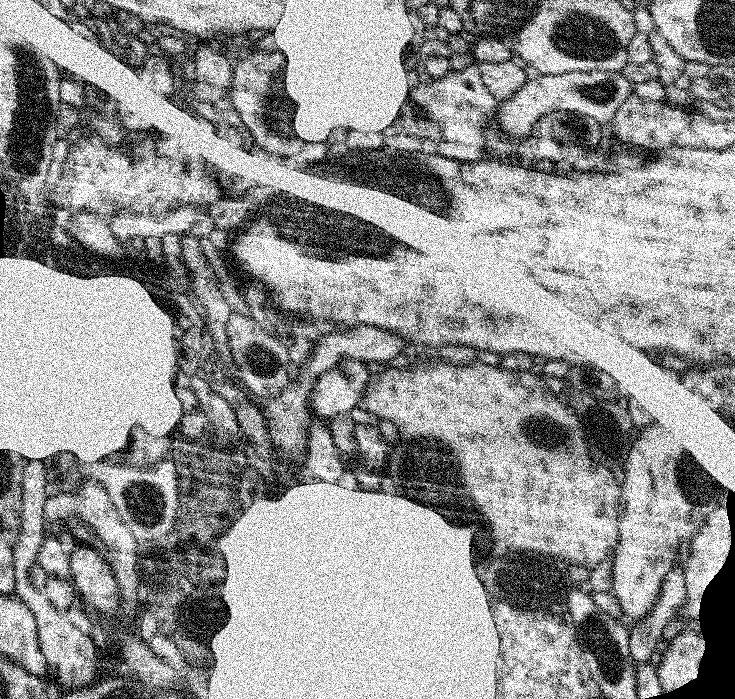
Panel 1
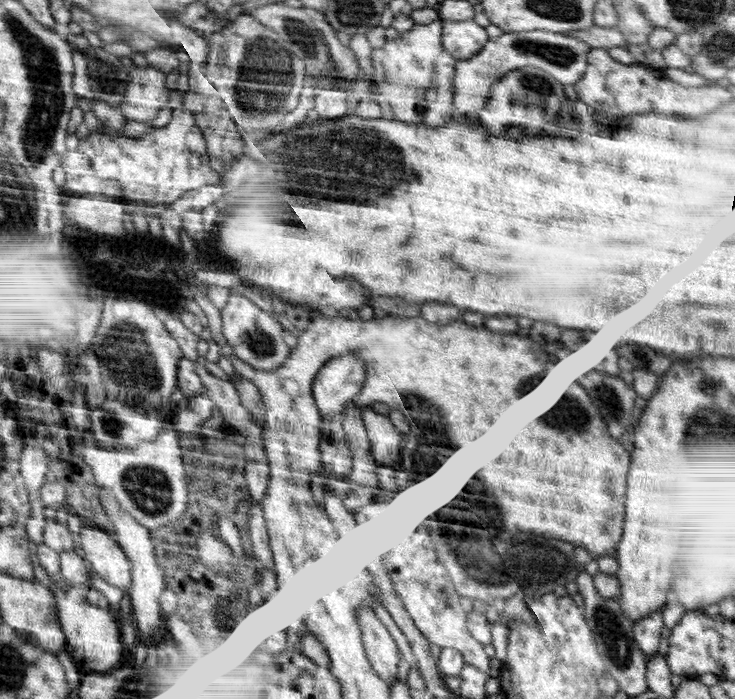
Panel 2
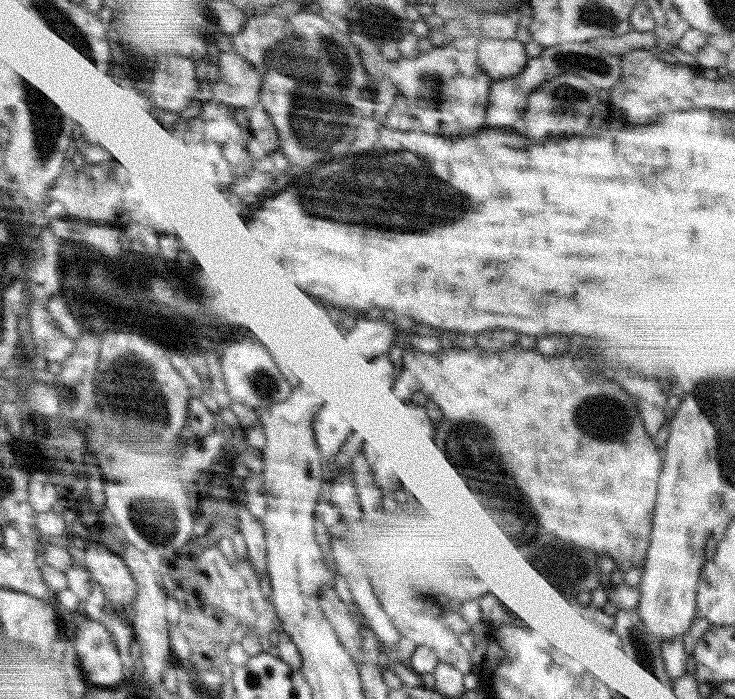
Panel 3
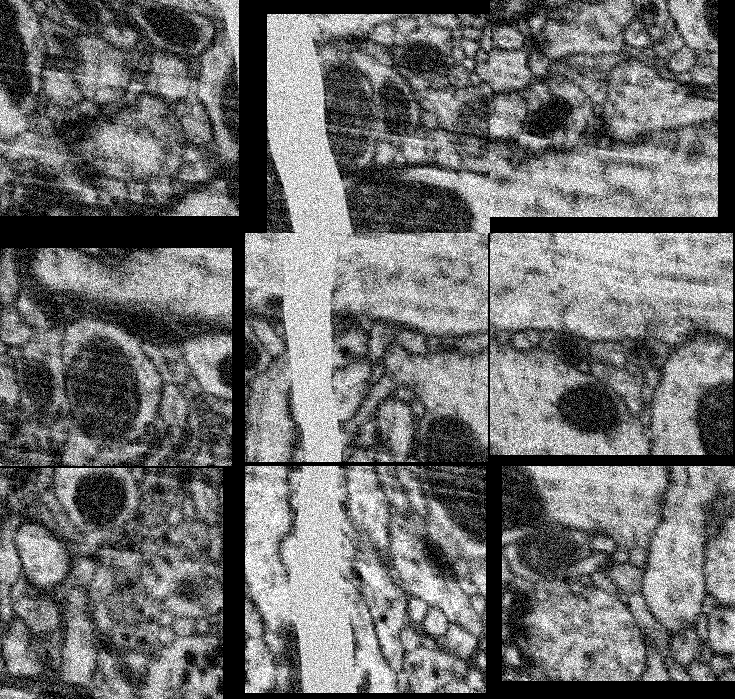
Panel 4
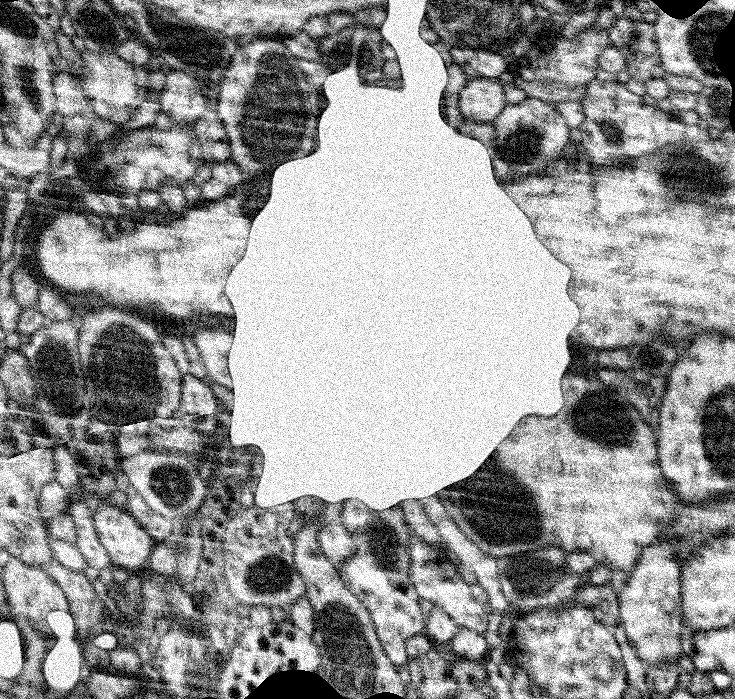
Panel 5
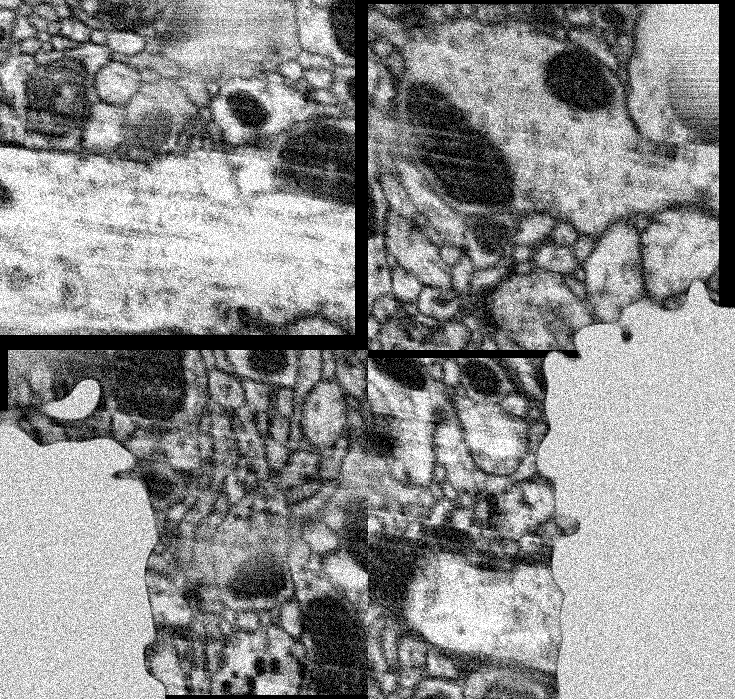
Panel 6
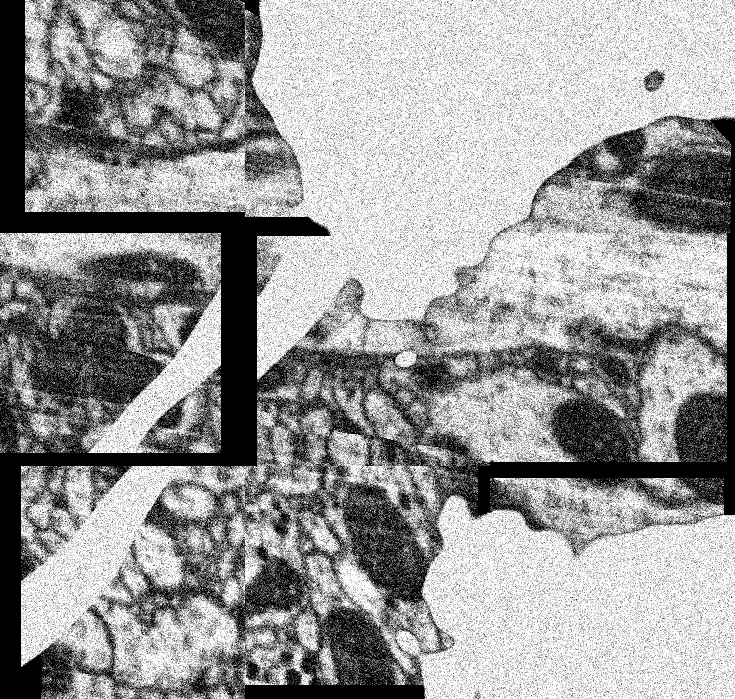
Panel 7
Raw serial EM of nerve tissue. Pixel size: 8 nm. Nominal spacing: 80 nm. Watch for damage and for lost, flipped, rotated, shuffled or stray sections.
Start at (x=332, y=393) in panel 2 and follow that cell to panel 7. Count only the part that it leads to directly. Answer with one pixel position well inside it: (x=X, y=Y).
(x=348, y=449)

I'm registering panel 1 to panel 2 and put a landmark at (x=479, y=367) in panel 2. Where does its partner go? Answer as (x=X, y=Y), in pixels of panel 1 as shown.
(x=491, y=406)

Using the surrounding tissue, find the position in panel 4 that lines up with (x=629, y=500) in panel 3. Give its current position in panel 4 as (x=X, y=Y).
(x=631, y=477)

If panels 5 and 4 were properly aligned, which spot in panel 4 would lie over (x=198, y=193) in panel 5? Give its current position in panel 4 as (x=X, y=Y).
(x=183, y=175)

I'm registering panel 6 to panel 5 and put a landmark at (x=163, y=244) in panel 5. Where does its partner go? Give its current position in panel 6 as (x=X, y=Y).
(x=548, y=597)

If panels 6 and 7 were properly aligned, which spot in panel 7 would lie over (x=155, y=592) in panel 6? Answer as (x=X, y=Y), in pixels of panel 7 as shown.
(x=206, y=619)

